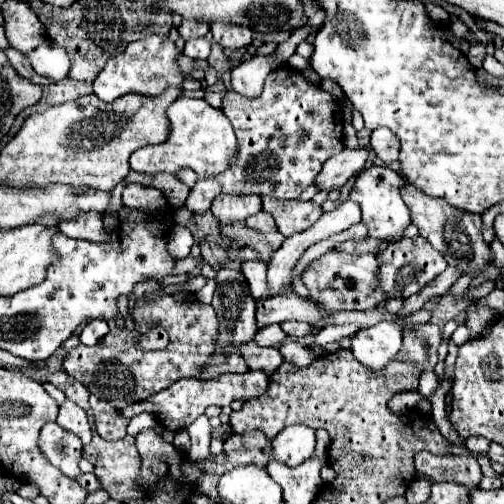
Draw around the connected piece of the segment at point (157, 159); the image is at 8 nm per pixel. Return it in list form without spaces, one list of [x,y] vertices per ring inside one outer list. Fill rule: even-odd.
[[[179,96],[167,110],[169,122],[171,122],[171,134],[167,142],[157,146],[139,148],[131,154],[131,168],[139,170],[143,174],[157,174],[157,172],[169,172],[173,174],[179,168],[193,168],[199,176],[211,176],[219,174],[223,168],[227,168],[229,160],[233,158],[237,150],[237,140],[233,134],[233,128],[223,116],[221,110],[211,108],[205,100]]]

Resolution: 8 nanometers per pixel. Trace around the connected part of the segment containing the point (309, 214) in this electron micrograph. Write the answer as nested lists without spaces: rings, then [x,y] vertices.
[[[263,196],[263,210],[275,218],[277,230],[285,238],[307,230],[323,214],[321,204],[315,204],[311,200],[309,202],[279,200],[279,198],[271,198],[271,196]]]

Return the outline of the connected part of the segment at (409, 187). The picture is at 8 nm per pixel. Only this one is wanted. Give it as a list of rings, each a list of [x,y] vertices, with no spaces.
[[[411,182],[403,186],[401,196],[411,210],[411,220],[419,228],[419,236],[427,238],[433,248],[443,252],[451,266],[457,266],[461,274],[473,272],[473,270],[481,270],[481,272],[485,270],[485,266],[491,260],[491,250],[489,250],[489,244],[485,244],[481,236],[481,214],[459,210],[443,198],[425,194]]]

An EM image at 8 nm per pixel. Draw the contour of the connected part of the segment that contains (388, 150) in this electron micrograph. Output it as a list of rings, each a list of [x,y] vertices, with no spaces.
[[[377,128],[371,134],[371,148],[375,150],[377,158],[383,162],[397,160],[399,156],[399,138],[389,128]]]

